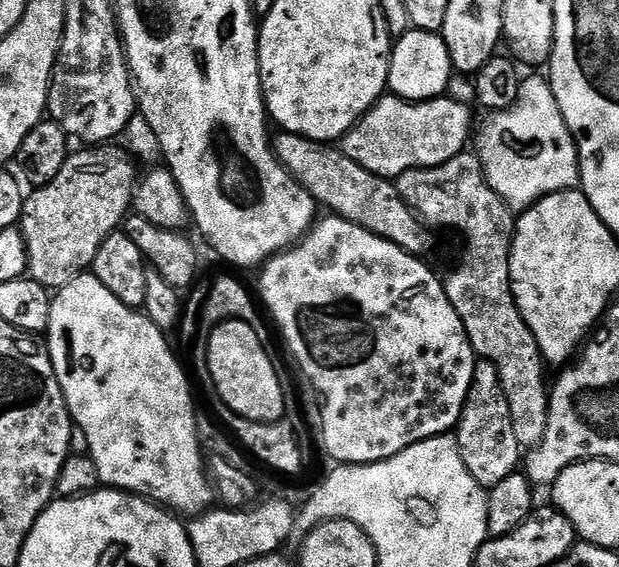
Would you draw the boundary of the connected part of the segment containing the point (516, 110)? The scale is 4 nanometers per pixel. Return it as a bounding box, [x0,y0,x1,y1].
[476,73,580,213]

